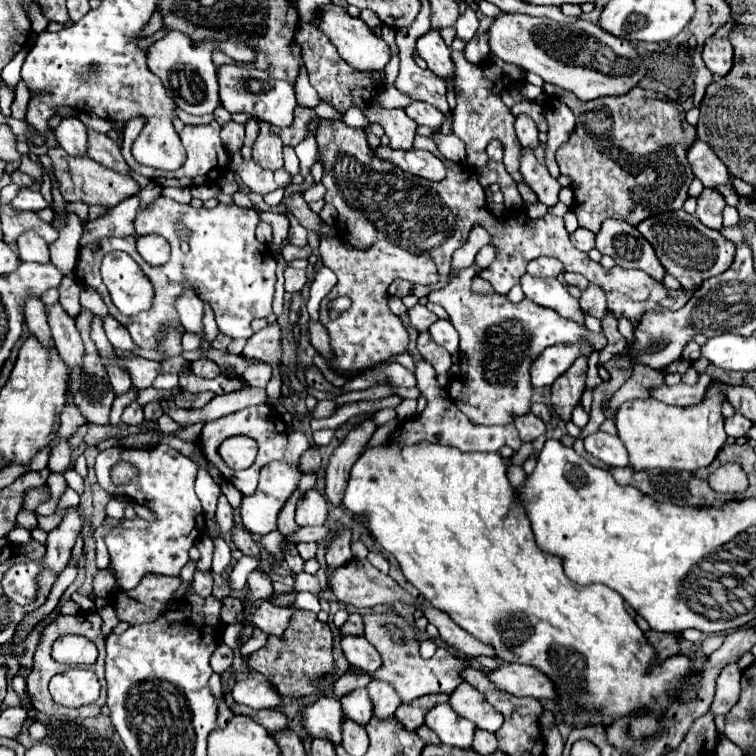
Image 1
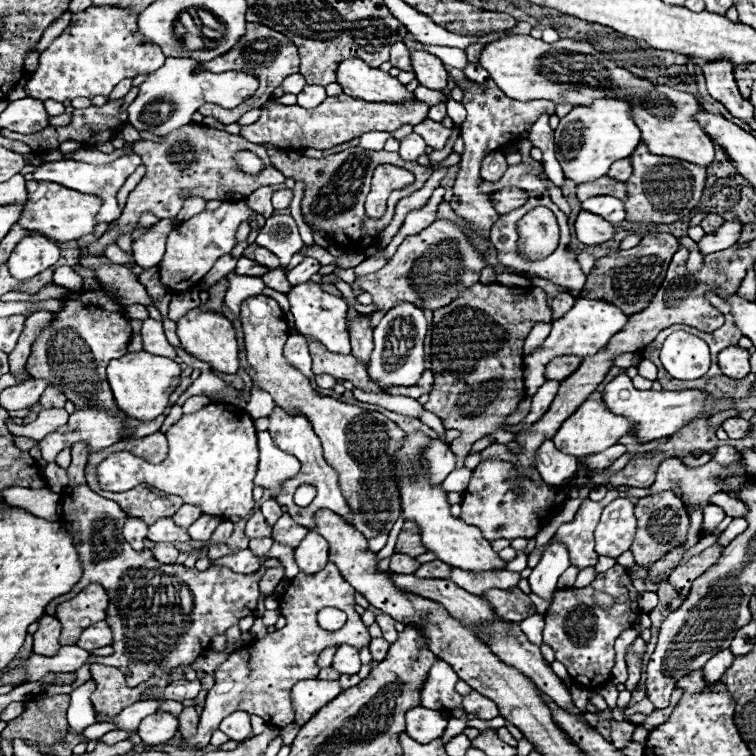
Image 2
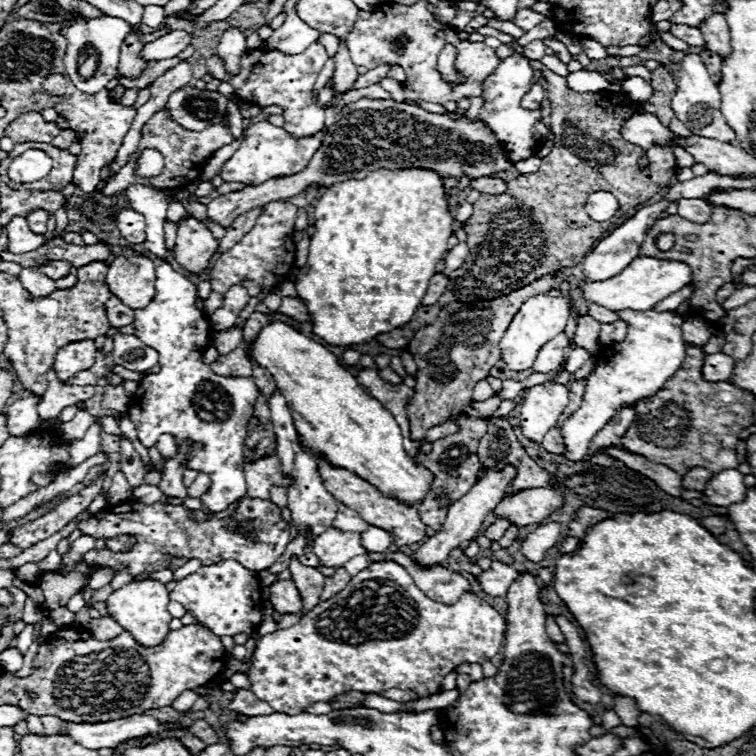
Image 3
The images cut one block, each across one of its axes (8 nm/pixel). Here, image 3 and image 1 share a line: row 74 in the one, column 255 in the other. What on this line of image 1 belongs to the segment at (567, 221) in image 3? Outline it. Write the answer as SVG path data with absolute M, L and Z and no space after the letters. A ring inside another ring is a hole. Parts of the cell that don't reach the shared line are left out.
M232 528L232 542L236 544L238 550L242 550L242 554L260 556L260 544L254 542L250 532L246 532L244 528ZM292 614L288 628L284 632L284 638L278 636L268 636L268 642L264 648L254 652L248 658L248 666L262 676L266 676L284 696L288 698L304 698L304 696L330 696L338 698L334 694L334 658L332 658L332 632L328 624L318 622L316 614Z

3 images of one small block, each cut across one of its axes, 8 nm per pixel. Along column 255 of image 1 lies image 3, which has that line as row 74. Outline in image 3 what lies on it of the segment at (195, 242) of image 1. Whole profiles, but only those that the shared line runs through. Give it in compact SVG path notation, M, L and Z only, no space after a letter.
M320 42L310 44L302 54L282 54L282 52L260 52L260 50L246 50L242 52L240 60L240 72L230 76L226 72L224 60L218 54L212 54L206 60L208 74L216 80L228 82L234 88L236 98L248 104L256 104L258 108L266 106L280 106L284 108L284 130L288 130L294 136L312 136L314 132L322 130L324 126L324 104L332 102L334 98L334 86L332 78L326 82L326 86L316 94L314 84L324 68L324 62L328 60L326 48Z

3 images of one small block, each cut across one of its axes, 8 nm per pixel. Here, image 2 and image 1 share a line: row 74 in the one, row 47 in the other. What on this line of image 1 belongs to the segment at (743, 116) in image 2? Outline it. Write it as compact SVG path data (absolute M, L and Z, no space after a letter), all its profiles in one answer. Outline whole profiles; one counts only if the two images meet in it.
M708 38L706 40L702 58L712 74L718 74L718 76L728 74L732 68L732 56L734 56L734 48L728 38Z

